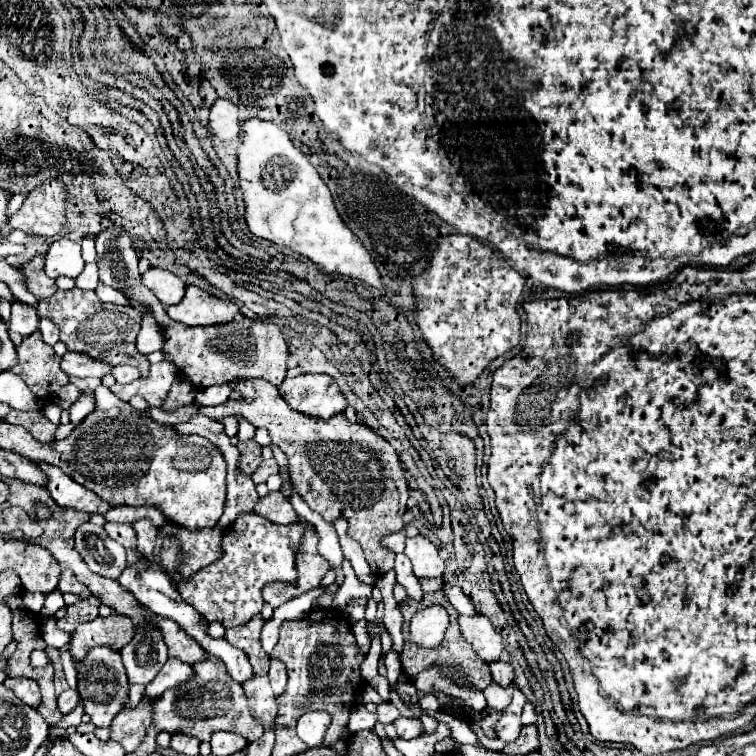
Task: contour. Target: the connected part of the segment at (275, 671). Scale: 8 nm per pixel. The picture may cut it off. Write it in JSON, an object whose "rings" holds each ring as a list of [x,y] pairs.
{"rings":[[[272,660],[270,662],[270,684],[272,684],[272,690],[274,690],[274,696],[280,696],[286,688],[286,666],[280,662],[280,660]]]}

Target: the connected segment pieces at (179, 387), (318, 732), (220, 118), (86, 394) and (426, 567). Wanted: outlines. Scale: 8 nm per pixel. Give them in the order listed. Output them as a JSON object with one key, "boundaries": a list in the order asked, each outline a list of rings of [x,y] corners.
{"boundaries":[[[[178,378],[178,380],[172,384],[172,388],[170,388],[170,392],[168,392],[162,408],[164,408],[166,412],[170,412],[170,410],[174,410],[174,408],[178,408],[178,406],[192,404],[192,402],[194,402],[194,396],[196,396],[196,390],[192,388],[192,384],[186,382],[186,380],[182,380],[182,378]]],[[[306,712],[298,718],[296,732],[308,746],[322,746],[326,728],[330,726],[330,714],[328,712]]],[[[216,100],[210,108],[208,128],[220,140],[236,140],[240,136],[238,106],[230,100]]],[[[80,390],[80,398],[70,406],[70,420],[74,424],[80,424],[90,412],[96,410],[96,398],[94,390]]],[[[416,536],[406,540],[404,554],[412,562],[412,572],[416,578],[440,578],[444,572],[444,560],[440,558],[438,546],[428,538]]]]}

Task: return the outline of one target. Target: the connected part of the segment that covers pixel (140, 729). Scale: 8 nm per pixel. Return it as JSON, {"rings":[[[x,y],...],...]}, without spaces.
{"rings":[[[144,698],[136,708],[122,710],[110,724],[110,740],[122,744],[124,752],[134,752],[146,736],[148,724],[152,722],[152,700]]]}

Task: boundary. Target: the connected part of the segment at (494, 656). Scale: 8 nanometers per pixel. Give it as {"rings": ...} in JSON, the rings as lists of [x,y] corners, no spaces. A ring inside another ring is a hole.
{"rings":[[[474,614],[474,616],[458,616],[458,624],[460,624],[460,632],[466,638],[466,642],[472,644],[474,652],[484,660],[500,660],[504,654],[504,646],[502,646],[502,638],[500,634],[492,628],[490,620],[486,616]]]}

